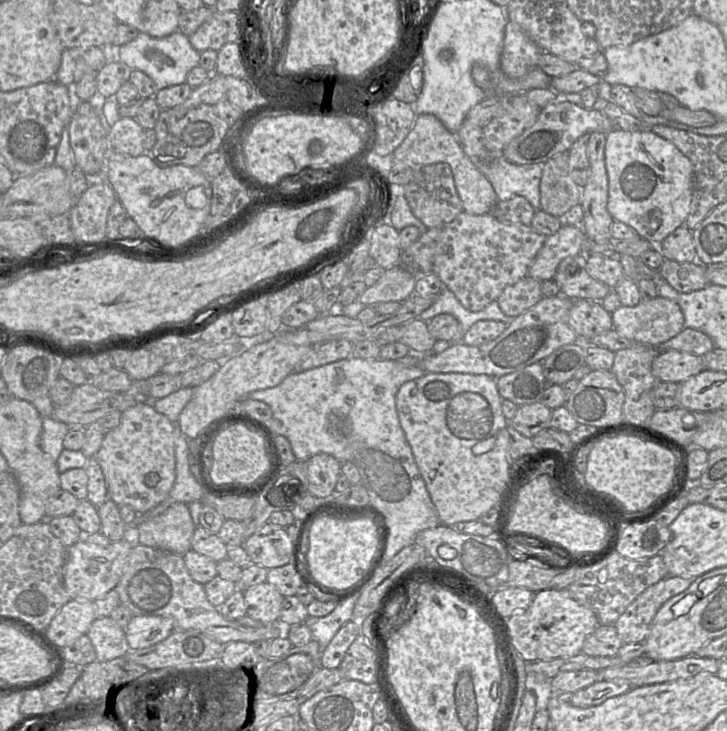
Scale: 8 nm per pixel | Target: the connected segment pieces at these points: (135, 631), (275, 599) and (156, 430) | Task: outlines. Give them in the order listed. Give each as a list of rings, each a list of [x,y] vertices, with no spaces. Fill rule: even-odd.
[[[155,615],[133,616],[125,629],[130,649],[147,648],[166,639],[175,630],[173,619]]]
[[[267,581],[244,591],[246,615],[262,624],[279,623],[284,596]]]
[[[151,401],[122,412],[119,425],[106,433],[94,456],[103,471],[109,499],[145,513],[167,498],[176,480],[174,430],[174,423],[158,413]]]

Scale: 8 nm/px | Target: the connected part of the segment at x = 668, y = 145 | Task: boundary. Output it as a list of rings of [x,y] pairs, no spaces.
[[[615,127],[607,133],[605,164],[608,174],[607,210],[615,221],[633,228],[637,234],[658,246],[675,229],[685,224],[693,195],[693,166],[673,143],[646,131],[627,131]]]

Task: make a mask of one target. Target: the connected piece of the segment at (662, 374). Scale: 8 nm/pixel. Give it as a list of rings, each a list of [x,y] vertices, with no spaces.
[[[677,350],[659,352],[652,363],[657,381],[681,383],[704,370],[702,356]]]

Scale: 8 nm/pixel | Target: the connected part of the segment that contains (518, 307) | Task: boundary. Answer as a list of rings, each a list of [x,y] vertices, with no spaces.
[[[527,275],[507,286],[497,298],[501,311],[508,317],[515,318],[532,308],[543,298],[542,282]]]

